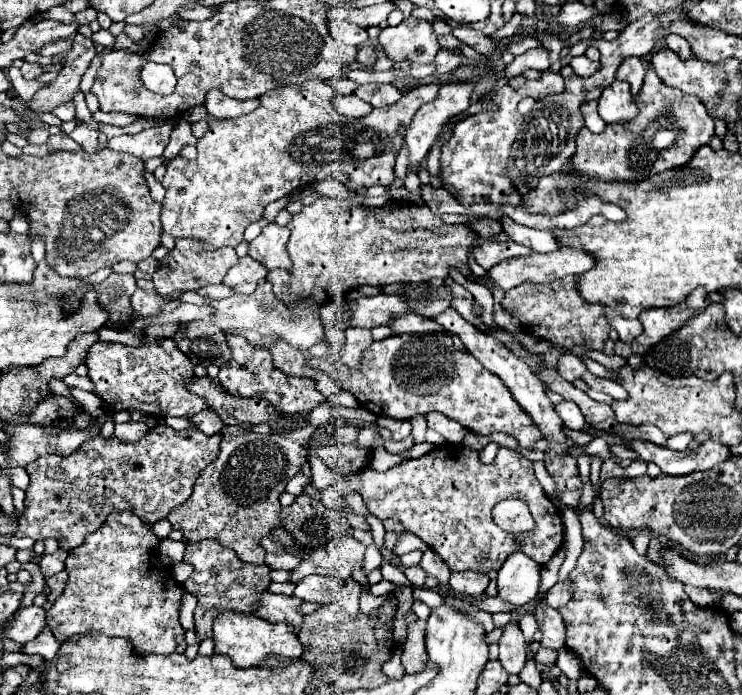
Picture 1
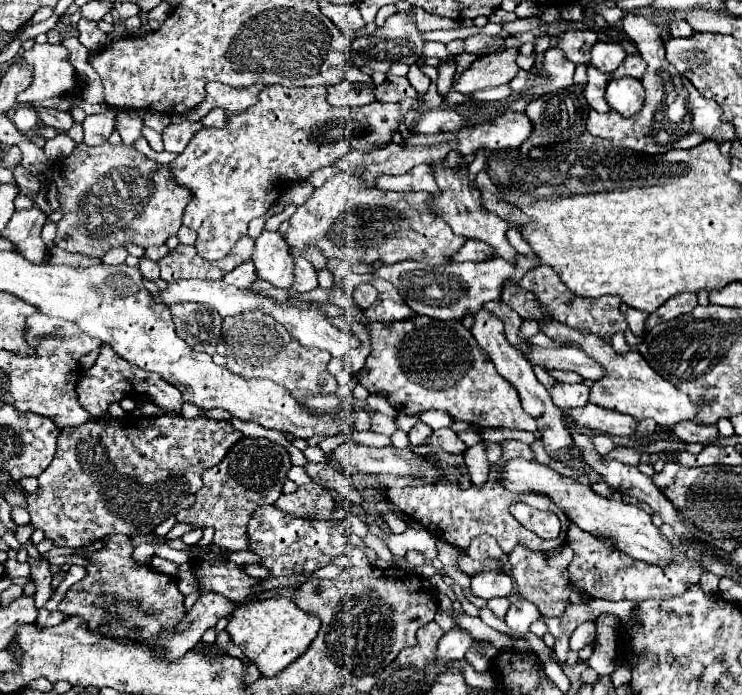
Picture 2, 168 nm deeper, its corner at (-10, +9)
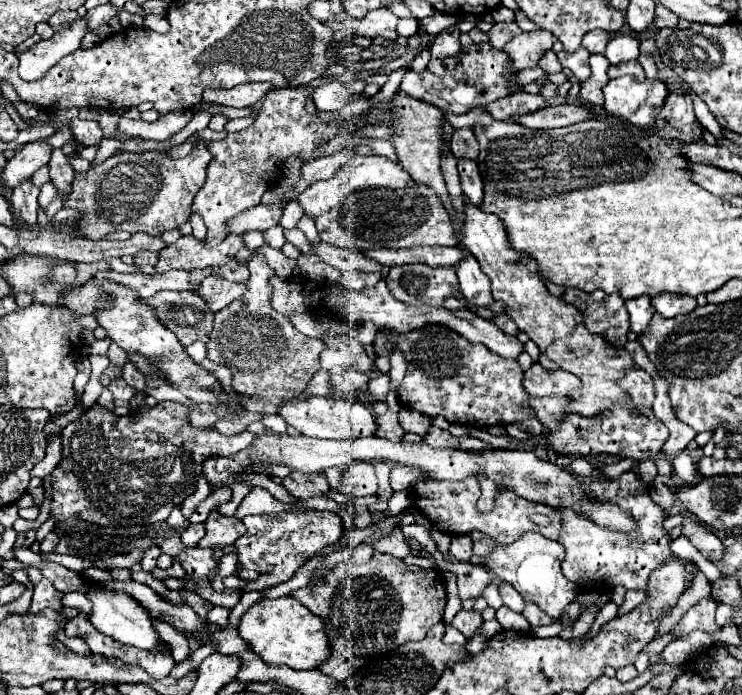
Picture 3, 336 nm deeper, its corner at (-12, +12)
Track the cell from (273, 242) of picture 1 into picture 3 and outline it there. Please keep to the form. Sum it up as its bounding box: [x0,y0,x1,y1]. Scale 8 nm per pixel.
[208,252,324,400]

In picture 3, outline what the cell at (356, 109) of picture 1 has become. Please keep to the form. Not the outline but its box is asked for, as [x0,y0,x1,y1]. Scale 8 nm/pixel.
[314,80,352,112]

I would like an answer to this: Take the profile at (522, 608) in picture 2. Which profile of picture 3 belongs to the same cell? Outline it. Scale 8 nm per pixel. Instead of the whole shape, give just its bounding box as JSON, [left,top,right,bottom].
[500,584,524,612]

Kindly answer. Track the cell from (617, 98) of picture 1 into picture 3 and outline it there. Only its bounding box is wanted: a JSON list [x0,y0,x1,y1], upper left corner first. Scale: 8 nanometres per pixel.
[602,76,668,126]

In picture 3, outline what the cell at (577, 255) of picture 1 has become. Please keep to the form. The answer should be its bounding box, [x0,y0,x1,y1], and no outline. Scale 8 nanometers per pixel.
[384,266,458,306]

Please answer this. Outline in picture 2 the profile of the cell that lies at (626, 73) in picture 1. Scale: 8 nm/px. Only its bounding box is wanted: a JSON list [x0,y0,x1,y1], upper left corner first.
[610,53,646,79]

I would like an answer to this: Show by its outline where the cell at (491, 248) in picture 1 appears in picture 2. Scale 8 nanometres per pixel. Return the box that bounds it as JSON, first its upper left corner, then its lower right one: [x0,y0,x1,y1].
[452,241,490,263]

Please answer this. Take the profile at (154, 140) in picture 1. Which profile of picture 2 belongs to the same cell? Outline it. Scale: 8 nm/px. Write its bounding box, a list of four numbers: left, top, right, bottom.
[162,121,204,155]

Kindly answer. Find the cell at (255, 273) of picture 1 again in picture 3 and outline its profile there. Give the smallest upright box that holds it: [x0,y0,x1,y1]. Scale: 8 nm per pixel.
[200,276,246,312]

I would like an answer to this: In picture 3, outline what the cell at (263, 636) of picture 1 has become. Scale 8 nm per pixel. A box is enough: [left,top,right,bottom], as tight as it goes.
[238,596,328,670]

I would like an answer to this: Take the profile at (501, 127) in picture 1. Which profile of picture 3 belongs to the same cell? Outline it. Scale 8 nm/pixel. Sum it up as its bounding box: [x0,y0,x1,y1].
[558,48,590,80]

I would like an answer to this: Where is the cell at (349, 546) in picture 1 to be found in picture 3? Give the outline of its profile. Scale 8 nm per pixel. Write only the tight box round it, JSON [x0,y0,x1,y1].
[236,510,342,592]

